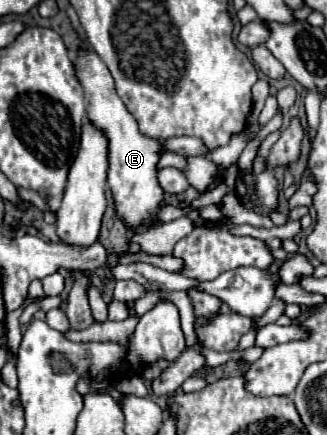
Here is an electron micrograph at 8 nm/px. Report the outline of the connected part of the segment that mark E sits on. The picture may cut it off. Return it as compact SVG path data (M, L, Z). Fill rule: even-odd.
M78 47L74 59L74 75L82 85L84 97L88 101L90 123L104 133L108 139L108 183L116 199L116 211L128 227L138 227L150 219L164 201L164 191L156 179L156 163L160 159L156 139L144 137L132 113L126 109L122 99L116 95L114 79L102 59L88 47Z

